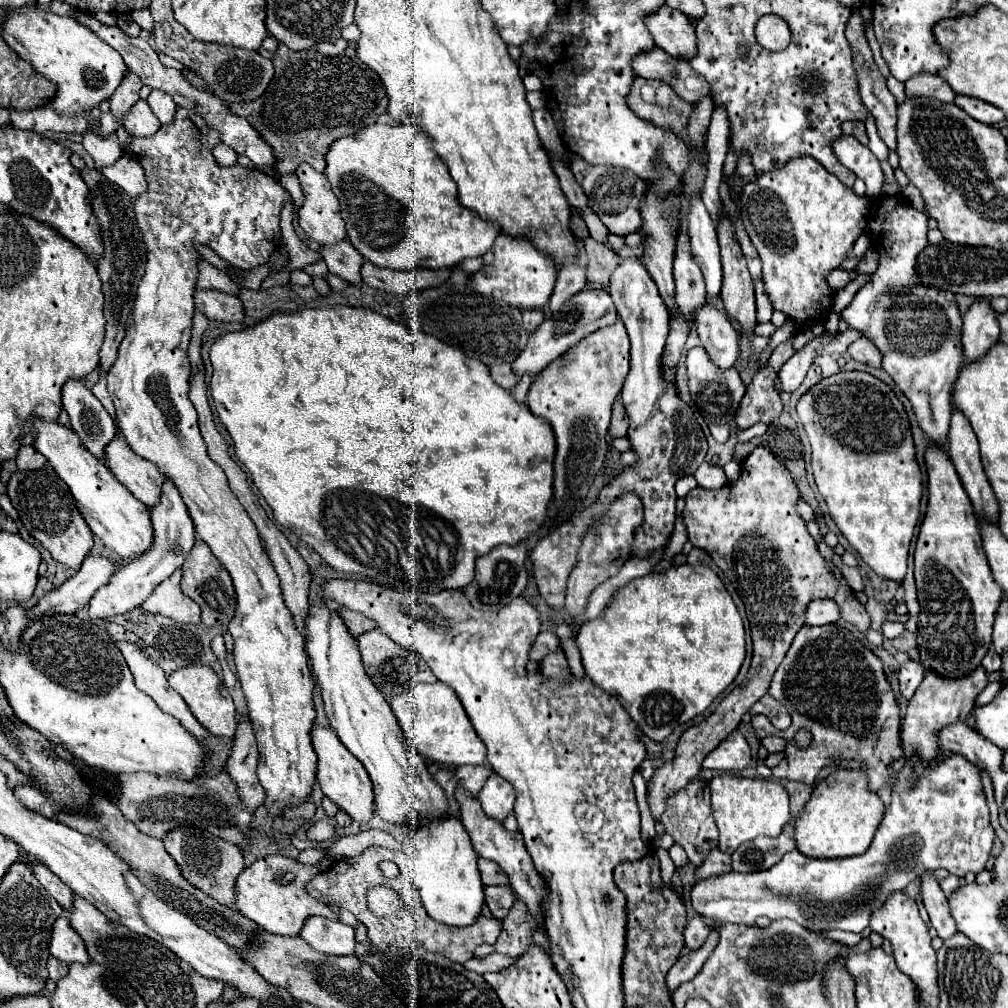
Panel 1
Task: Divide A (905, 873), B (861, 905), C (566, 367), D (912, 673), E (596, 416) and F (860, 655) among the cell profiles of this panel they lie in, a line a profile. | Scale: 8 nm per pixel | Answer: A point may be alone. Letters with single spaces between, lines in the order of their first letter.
A B
C E
D
F

